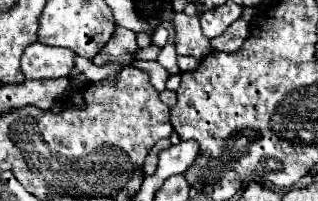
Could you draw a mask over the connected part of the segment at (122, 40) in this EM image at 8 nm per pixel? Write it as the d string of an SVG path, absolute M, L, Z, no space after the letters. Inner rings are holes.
M116 27L112 39L108 41L108 45L102 49L100 55L94 57L96 65L104 65L104 63L122 63L128 65L134 61L134 53L138 51L136 47L136 37L132 31L128 29L120 29Z

